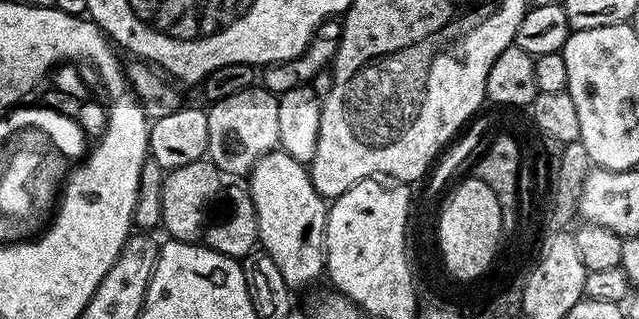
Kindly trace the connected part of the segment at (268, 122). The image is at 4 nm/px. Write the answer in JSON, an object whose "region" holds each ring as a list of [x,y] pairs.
{"region":[[[249,88],[224,99],[213,101],[207,107],[210,140],[207,157],[219,168],[221,175],[252,173],[254,164],[262,156],[280,145],[278,136],[279,97],[263,88]]]}

